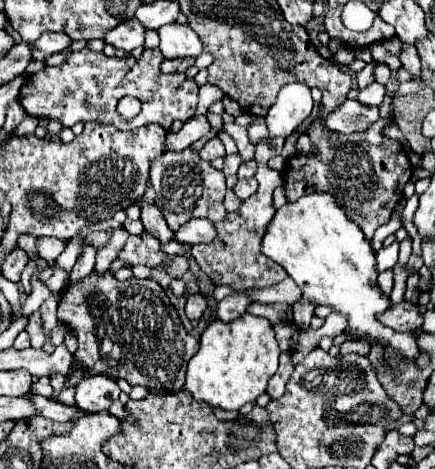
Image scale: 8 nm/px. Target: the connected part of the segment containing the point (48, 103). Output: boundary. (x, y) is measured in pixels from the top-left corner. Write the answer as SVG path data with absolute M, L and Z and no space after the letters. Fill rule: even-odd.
M81 49L71 53L65 63L45 67L43 71L29 75L21 87L19 101L29 115L57 119L63 127L71 127L77 121L99 121L113 125L119 131L133 131L141 125L155 123L169 131L173 121L187 121L195 115L199 87L193 79L181 73L161 73L161 61L163 55L159 49L145 49L139 59L107 57L101 51L93 53L89 49ZM127 95L141 101L141 113L133 119L123 119L117 113L117 103Z

